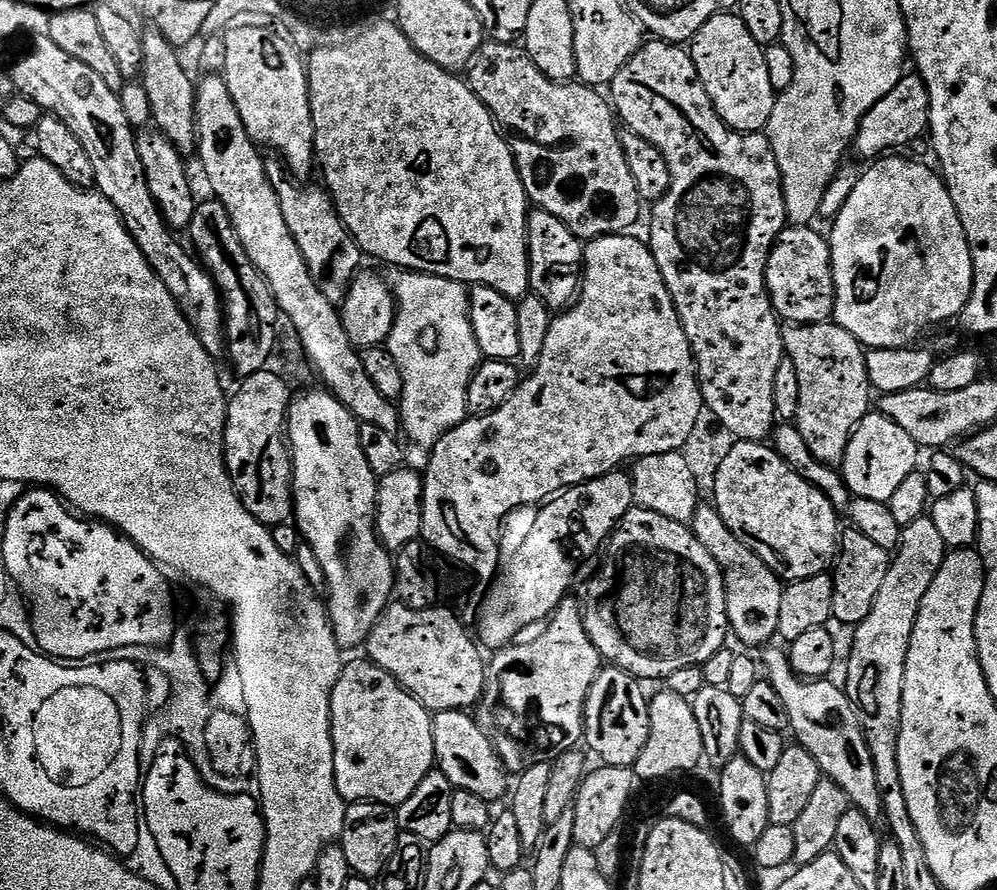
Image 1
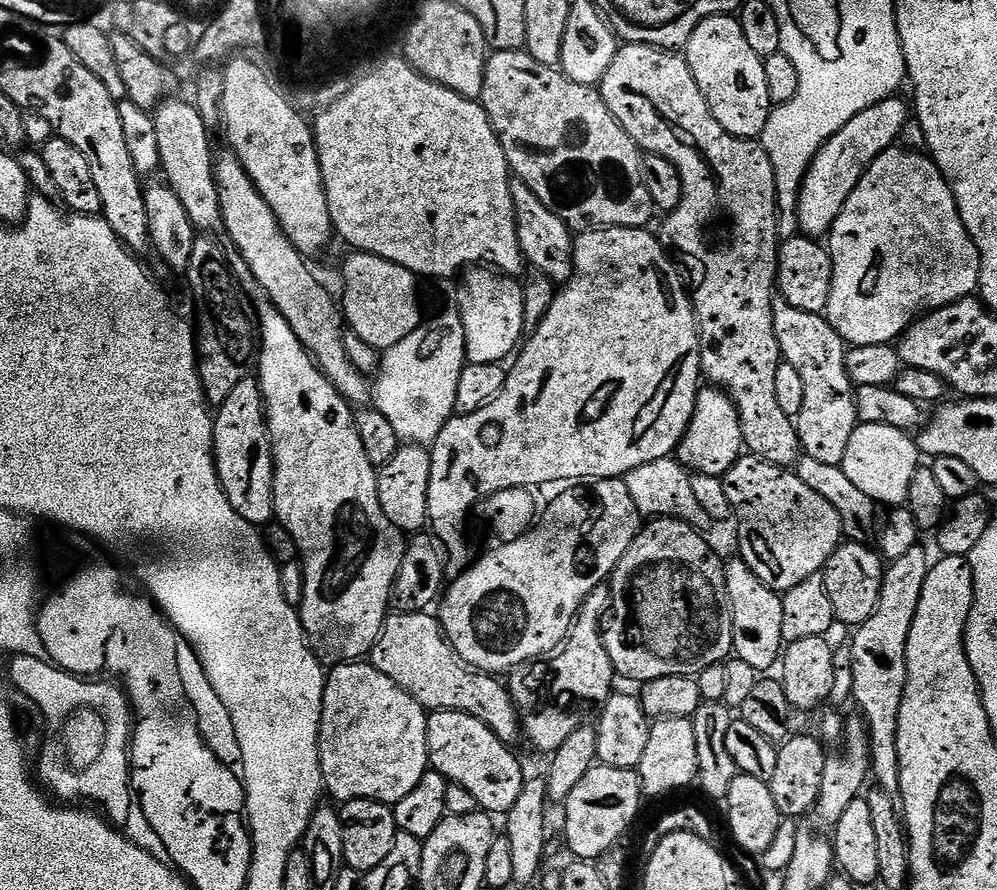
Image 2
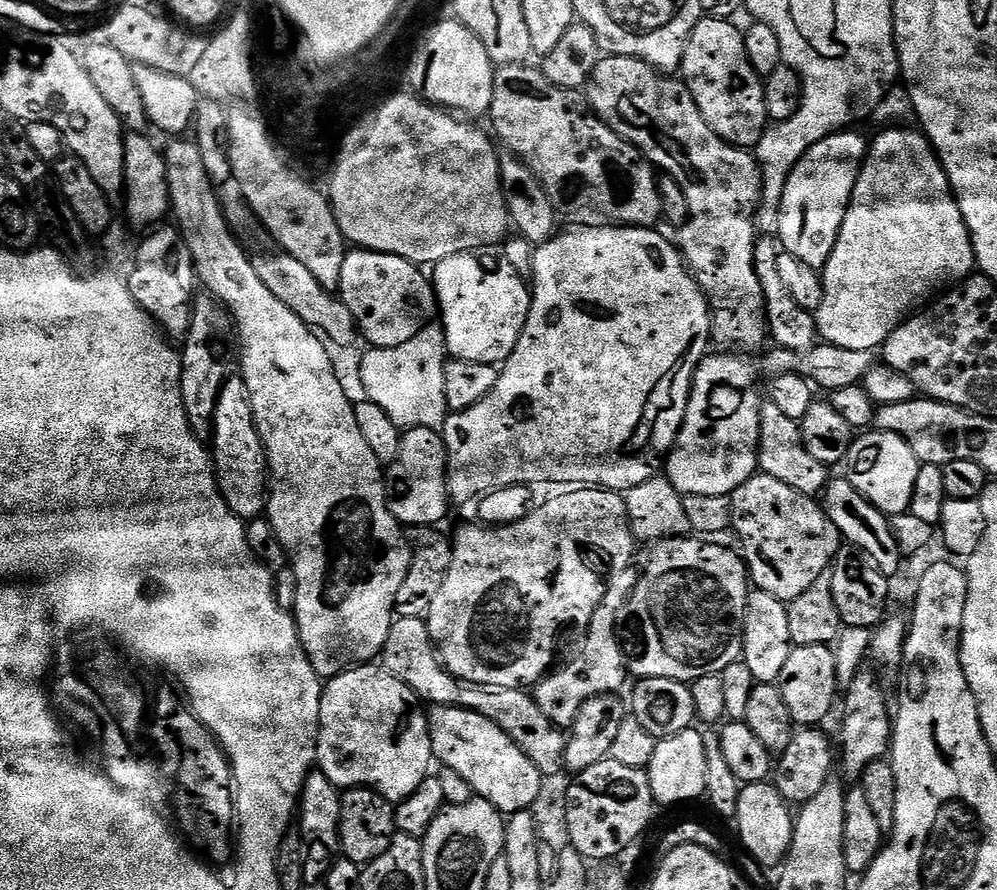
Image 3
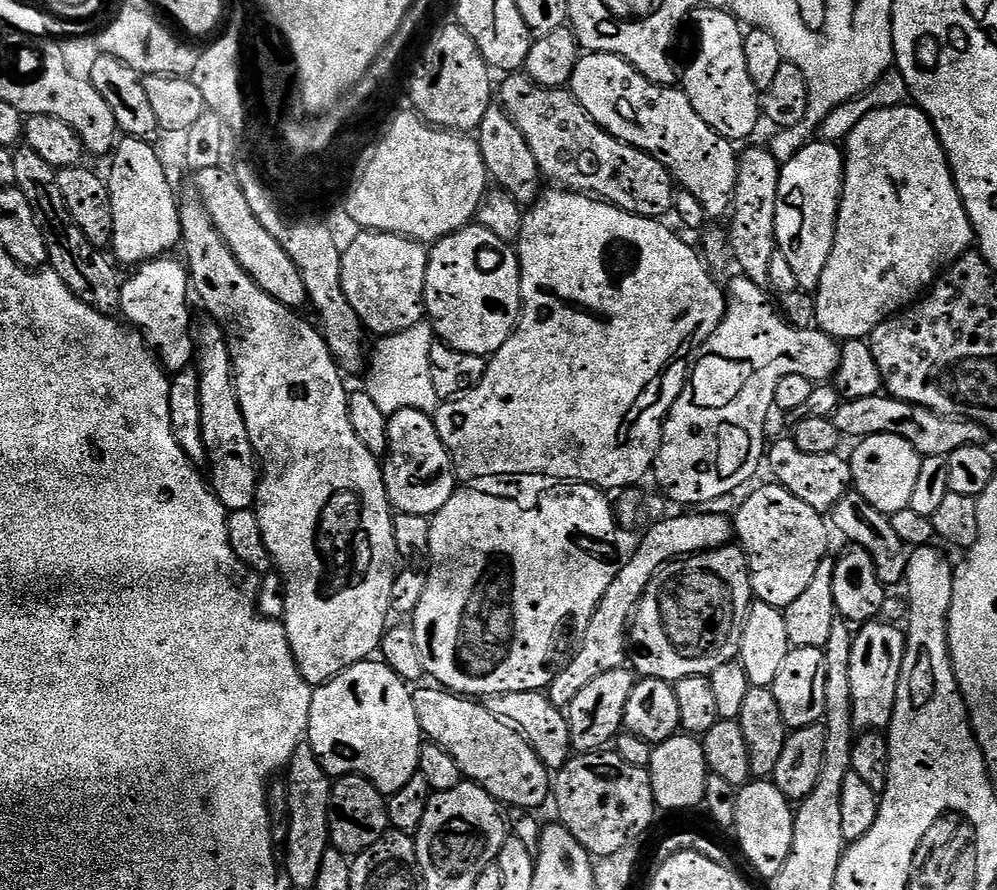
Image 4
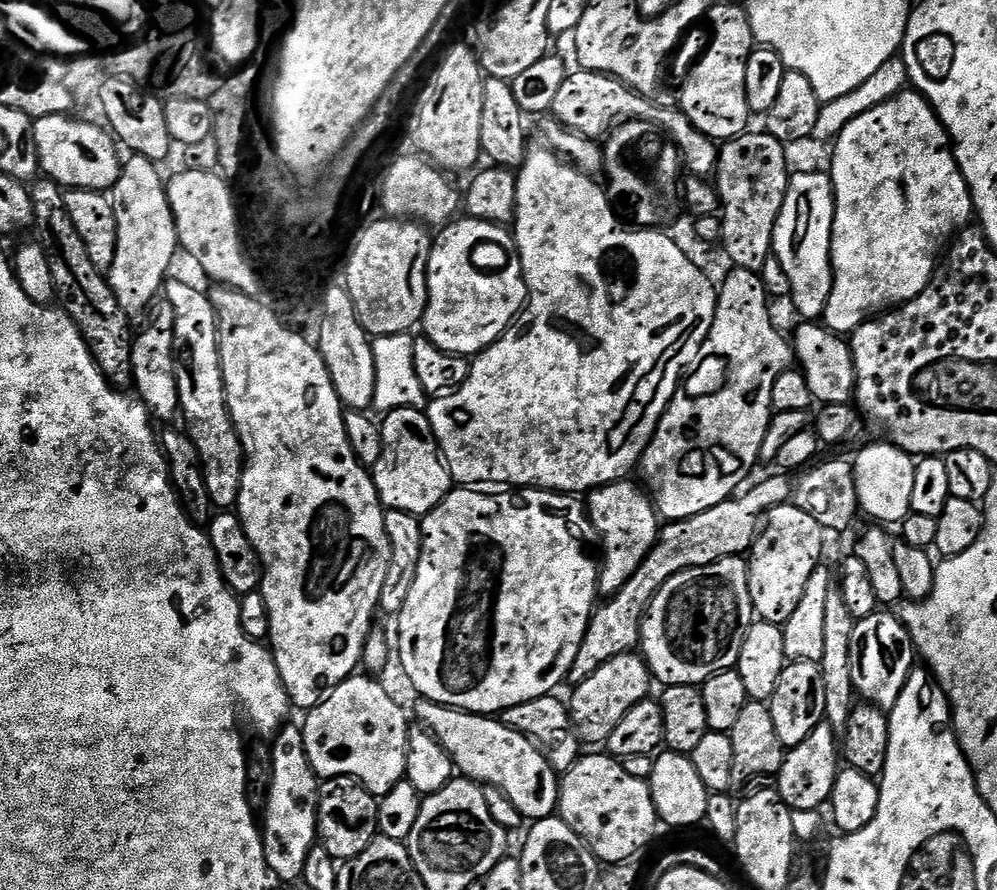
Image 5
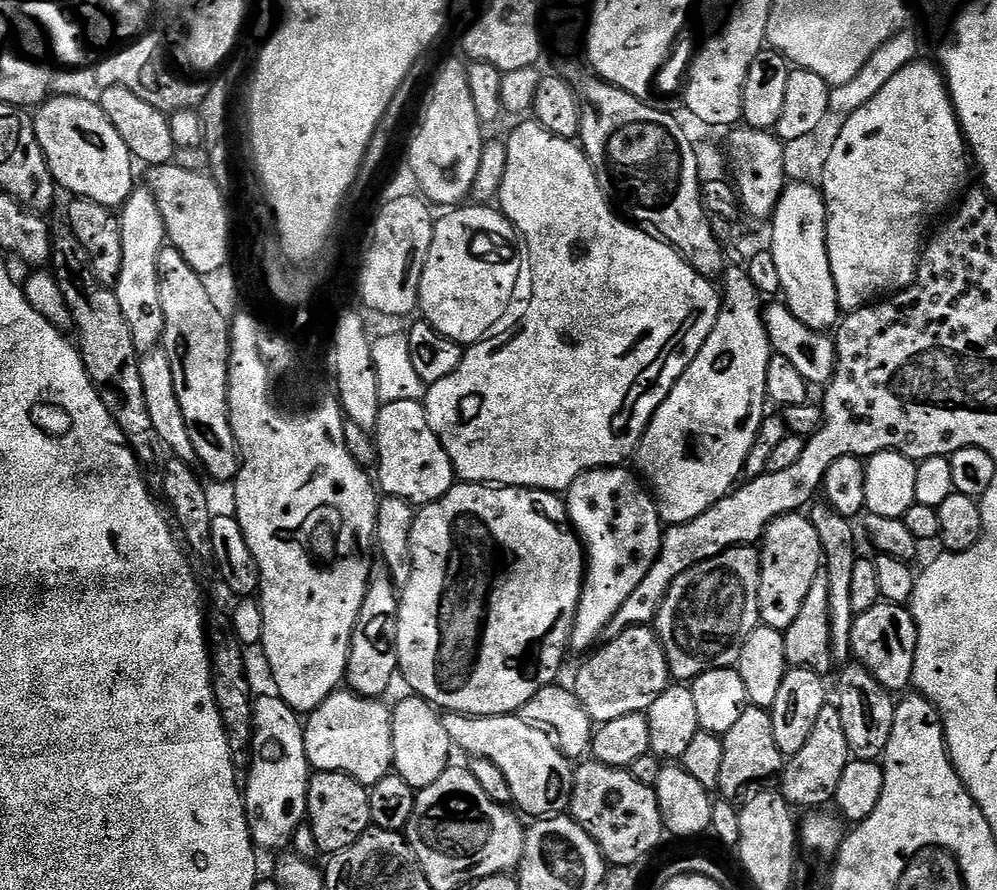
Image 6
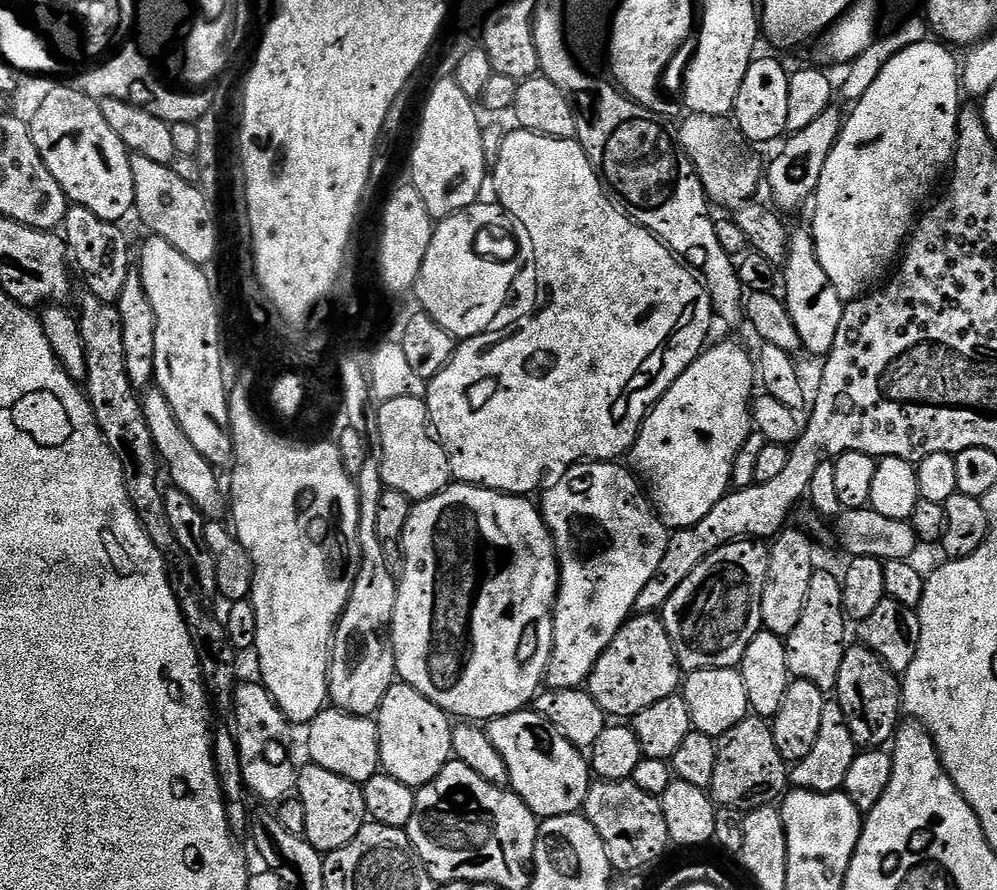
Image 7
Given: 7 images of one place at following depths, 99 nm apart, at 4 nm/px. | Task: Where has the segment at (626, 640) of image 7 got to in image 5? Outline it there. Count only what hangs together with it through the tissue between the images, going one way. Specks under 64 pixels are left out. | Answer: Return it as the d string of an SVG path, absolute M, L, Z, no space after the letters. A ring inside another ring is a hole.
M635 651L623 652L618 658L610 658L590 678L575 685L571 690L570 711L572 713L572 727L576 729L576 735L585 745L603 745L614 732L614 728L622 722L622 718L630 713L634 706L649 699L648 692L654 685L654 677L643 655Z

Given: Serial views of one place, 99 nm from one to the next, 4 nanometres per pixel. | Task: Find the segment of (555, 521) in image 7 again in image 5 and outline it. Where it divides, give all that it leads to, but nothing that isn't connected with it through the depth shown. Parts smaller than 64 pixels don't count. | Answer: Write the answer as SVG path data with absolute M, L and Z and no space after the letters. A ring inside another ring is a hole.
M625 478L612 484L604 484L601 488L593 488L586 496L588 517L592 519L596 535L602 544L604 540L598 589L599 595L604 598L620 590L634 574L634 570L642 566L642 562L656 545L656 537L662 527L656 505L650 499L649 493L639 483L631 484L630 481L631 479Z

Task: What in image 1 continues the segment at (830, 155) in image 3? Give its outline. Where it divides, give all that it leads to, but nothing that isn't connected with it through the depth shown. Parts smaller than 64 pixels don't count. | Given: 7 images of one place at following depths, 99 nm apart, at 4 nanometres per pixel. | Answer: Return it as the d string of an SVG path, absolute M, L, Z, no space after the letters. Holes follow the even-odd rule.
M905 74L874 107L862 118L860 129L854 141L854 152L857 152L864 162L872 162L893 150L903 149L914 139L923 137L929 131L930 94L926 82L918 74Z

